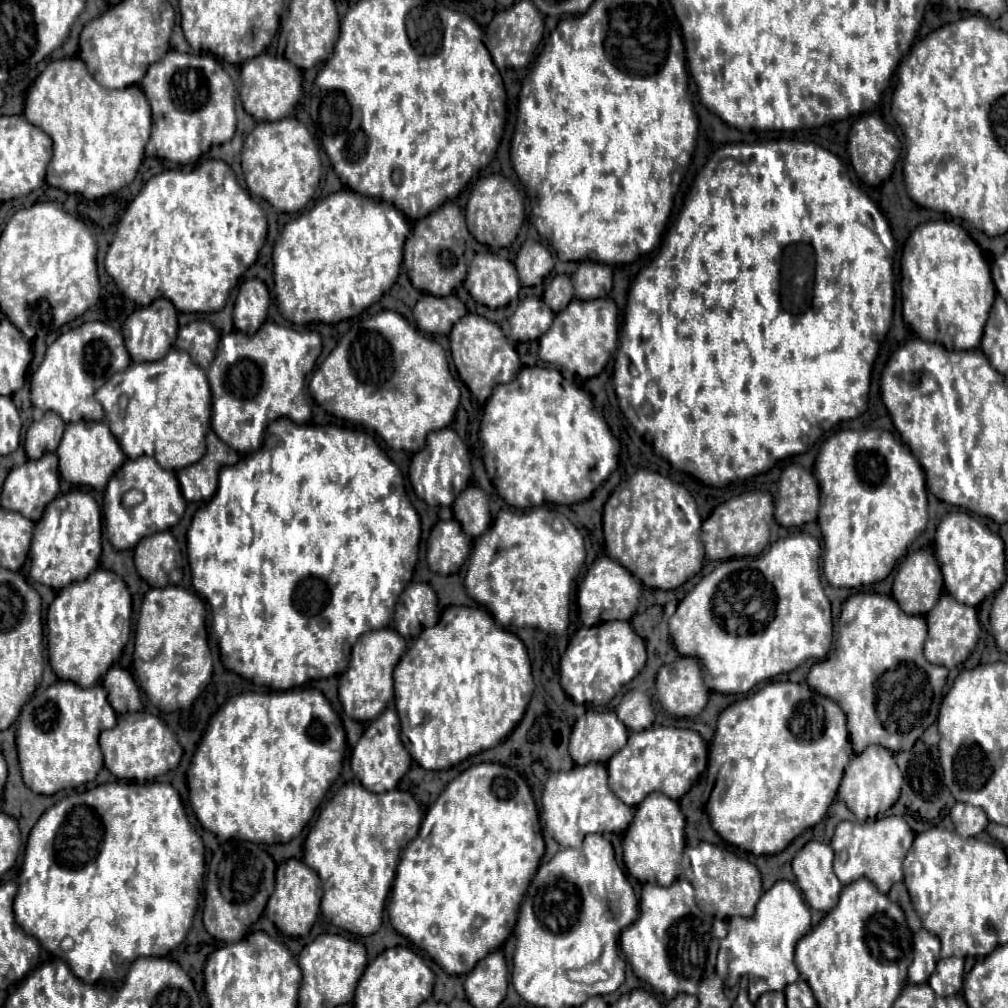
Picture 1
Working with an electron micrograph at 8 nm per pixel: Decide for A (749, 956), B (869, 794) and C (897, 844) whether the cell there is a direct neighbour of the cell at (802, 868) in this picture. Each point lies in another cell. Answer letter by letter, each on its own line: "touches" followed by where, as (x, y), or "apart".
A: touches (802, 895)
B: apart
C: touches (833, 864)

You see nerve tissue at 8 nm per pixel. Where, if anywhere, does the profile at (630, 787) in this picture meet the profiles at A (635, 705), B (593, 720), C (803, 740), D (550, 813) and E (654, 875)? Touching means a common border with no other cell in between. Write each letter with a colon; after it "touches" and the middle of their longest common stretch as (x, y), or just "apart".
A: touches (643, 729)
B: touches (619, 749)
C: touches (707, 757)
D: touches (618, 797)
E: touches (660, 793)

